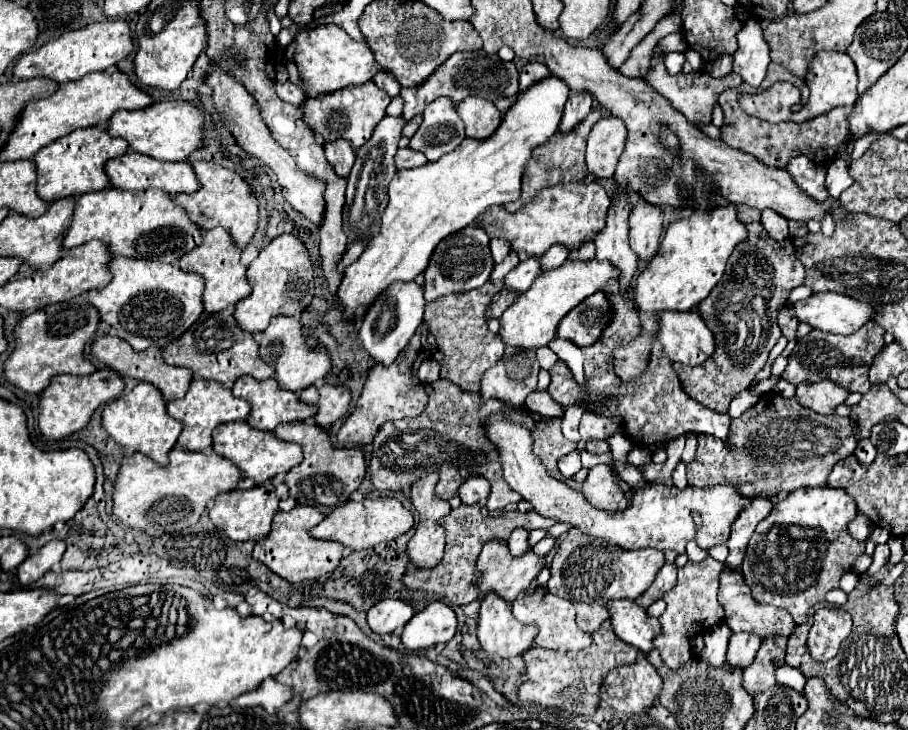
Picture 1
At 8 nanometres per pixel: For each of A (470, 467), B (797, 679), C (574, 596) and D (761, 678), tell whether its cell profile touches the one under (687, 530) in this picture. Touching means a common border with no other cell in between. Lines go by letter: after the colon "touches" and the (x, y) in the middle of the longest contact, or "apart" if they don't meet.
A: touches (499, 460)
B: apart
C: touches (613, 543)
D: apart

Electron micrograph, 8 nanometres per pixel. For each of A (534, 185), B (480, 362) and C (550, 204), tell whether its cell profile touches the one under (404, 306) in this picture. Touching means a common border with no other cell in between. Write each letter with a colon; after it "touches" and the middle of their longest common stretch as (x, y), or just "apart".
A: apart
B: touches (423, 311)
C: apart

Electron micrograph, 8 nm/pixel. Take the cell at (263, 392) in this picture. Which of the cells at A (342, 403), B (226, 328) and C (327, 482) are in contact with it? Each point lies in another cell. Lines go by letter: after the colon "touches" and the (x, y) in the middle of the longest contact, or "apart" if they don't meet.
A: touches (309, 403)
B: touches (252, 377)
C: touches (292, 421)

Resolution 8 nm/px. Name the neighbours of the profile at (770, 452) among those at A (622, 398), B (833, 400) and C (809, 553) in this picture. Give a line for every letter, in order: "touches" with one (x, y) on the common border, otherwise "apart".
A: touches (718, 438)
B: touches (811, 410)
C: touches (803, 486)

